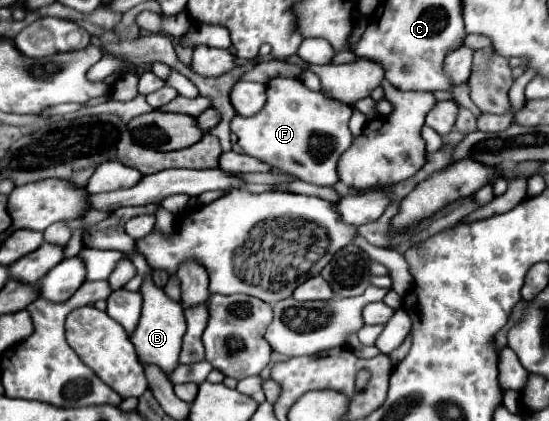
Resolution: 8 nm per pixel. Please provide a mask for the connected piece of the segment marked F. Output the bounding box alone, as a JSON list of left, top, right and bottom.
[231,77,353,187]

